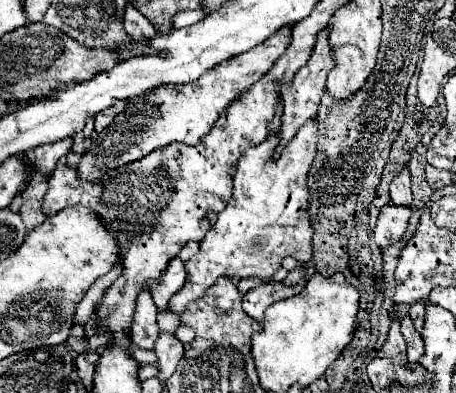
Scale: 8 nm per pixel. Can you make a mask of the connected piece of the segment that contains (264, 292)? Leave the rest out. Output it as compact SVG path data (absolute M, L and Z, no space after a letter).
M303 277L298 285L295 287L287 287L283 283L277 283L277 281L271 281L271 283L263 283L261 287L257 289L251 289L249 293L245 293L243 297L243 309L249 317L253 317L255 321L263 321L263 315L265 315L265 309L281 299L287 299L287 297L293 297L297 295L301 289L306 285L307 278Z

